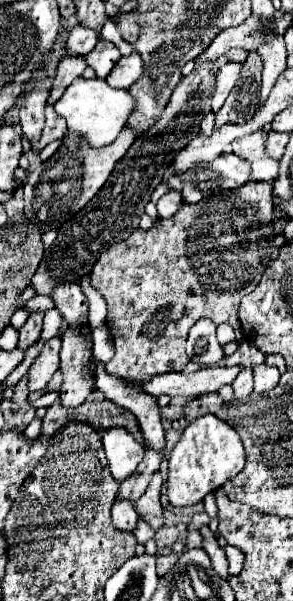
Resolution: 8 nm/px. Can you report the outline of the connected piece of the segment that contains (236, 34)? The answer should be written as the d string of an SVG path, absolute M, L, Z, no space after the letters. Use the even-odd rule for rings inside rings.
M249 16L241 26L223 30L223 32L209 44L209 48L205 48L205 52L195 58L195 66L197 66L197 64L205 64L205 60L217 60L217 58L221 58L225 52L229 52L231 48L257 50L257 46L263 42L263 34L265 34L265 32L267 32L267 30L265 30L265 26L261 24L261 20L257 20L257 16Z

